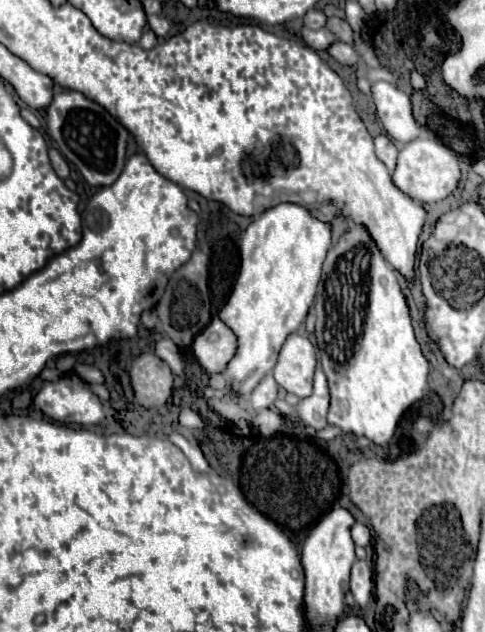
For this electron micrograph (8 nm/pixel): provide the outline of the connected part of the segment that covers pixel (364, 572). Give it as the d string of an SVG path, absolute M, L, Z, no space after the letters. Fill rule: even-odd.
M355 560L351 568L351 592L355 602L363 608L373 594L373 564L367 560Z

